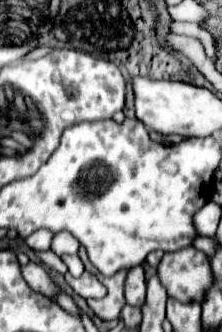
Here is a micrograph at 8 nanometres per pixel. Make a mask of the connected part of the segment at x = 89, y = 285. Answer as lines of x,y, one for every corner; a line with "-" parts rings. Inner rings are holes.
86,270
78,278
71,276
71,274
67,272
65,274
65,281
84,299
100,299
105,296
105,288
103,288
103,286
99,286
99,280
-
99,288
101,288
101,290
99,290

